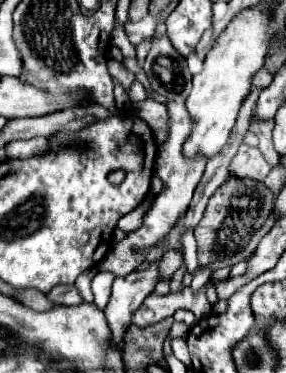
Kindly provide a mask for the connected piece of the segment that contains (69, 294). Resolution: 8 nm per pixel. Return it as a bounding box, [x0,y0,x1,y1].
[47,285,83,305]

